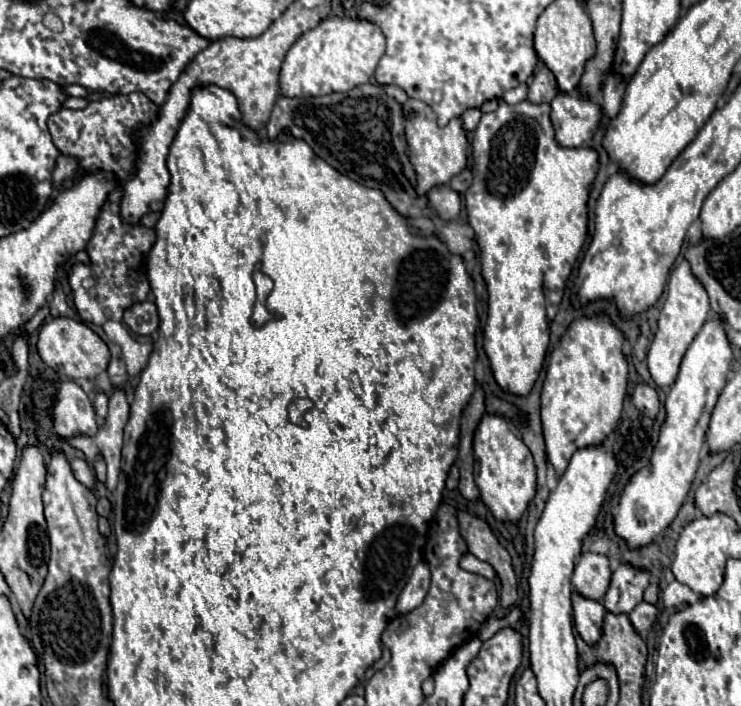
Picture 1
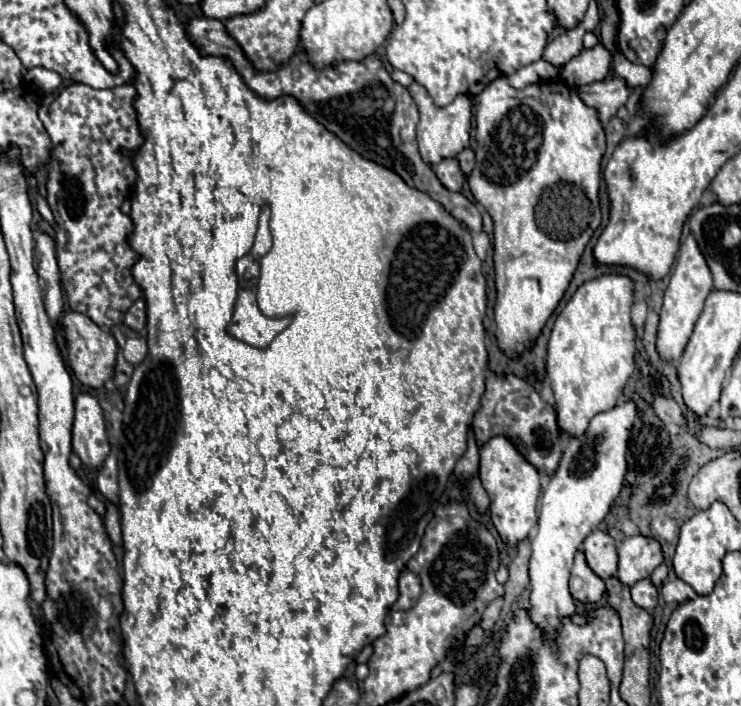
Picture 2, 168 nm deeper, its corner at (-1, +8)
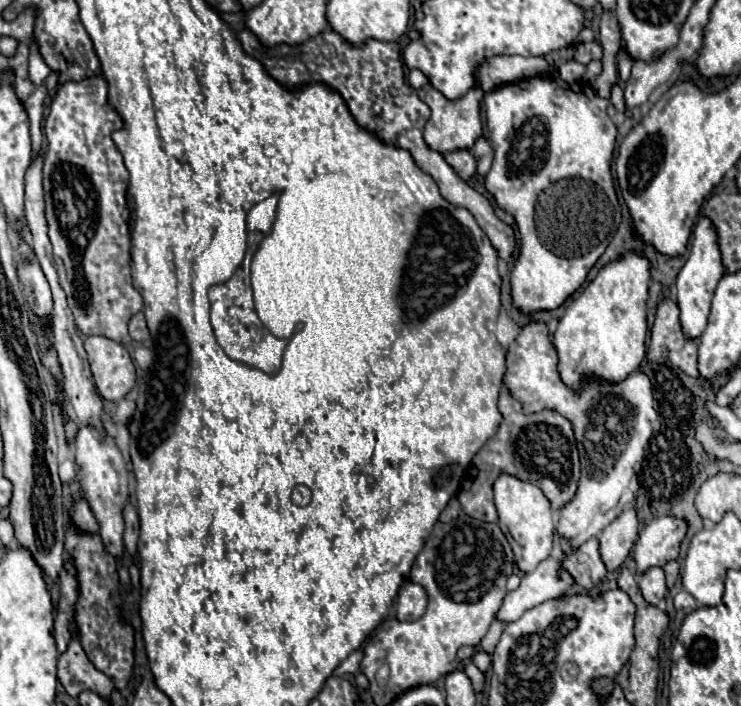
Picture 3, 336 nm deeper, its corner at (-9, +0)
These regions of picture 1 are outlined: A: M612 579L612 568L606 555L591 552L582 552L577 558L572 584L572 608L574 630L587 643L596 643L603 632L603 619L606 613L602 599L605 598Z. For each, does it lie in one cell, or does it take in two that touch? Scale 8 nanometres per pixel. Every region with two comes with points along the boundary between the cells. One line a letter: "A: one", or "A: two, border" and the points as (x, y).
A: two, border (573, 590), (587, 596), (601, 602)

